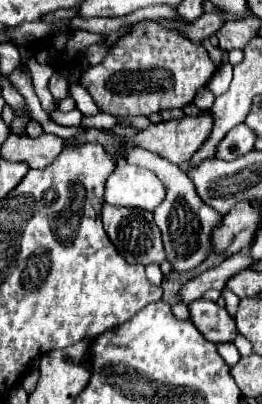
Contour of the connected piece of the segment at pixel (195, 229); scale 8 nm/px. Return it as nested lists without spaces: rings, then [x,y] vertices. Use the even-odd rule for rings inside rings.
[[[134,147],[128,151],[126,163],[148,167],[166,185],[166,199],[156,207],[154,221],[160,227],[162,241],[166,247],[166,257],[168,257],[168,261],[174,263],[174,271],[190,271],[196,265],[200,265],[204,259],[208,259],[208,255],[210,255],[210,231],[214,229],[214,225],[220,223],[220,213],[210,209],[198,197],[192,179],[178,165],[172,165],[170,161],[166,161],[166,159],[146,151],[146,149],[140,149],[140,147]]]

